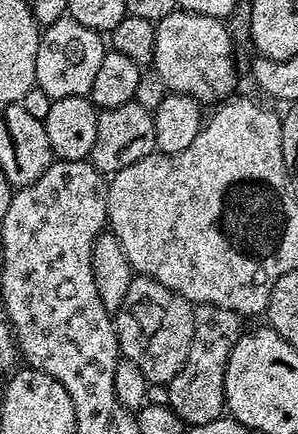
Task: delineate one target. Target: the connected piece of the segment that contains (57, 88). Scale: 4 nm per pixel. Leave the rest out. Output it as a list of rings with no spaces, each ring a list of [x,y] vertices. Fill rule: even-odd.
[[[68,17],[55,21],[40,32],[39,53],[35,53],[35,81],[49,99],[88,96],[107,50],[102,32],[87,29]]]

